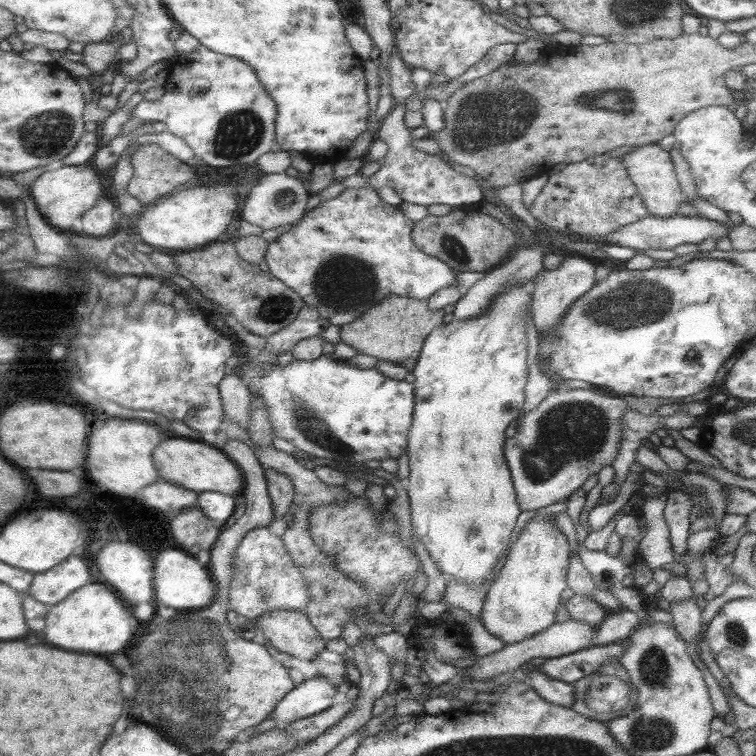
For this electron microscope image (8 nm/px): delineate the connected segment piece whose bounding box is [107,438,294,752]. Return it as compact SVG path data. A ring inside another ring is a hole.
M226 438L220 450L225 453L225 455L239 467L239 471L241 471L241 476L243 477L243 500L245 500L245 510L239 518L235 519L235 523L227 529L221 529L216 542L209 550L209 564L211 564L211 566L207 566L207 568L215 585L211 604L203 608L203 610L191 610L191 612L171 612L171 608L155 608L155 618L151 618L151 620L145 622L145 624L139 624L139 626L137 626L137 628L139 628L139 630L137 630L139 634L133 634L133 640L125 646L125 656L127 656L127 658L125 658L123 654L109 654L109 656L107 656L109 664L111 664L121 676L129 676L129 674L131 674L131 676L135 678L133 682L135 682L135 686L137 686L137 692L135 692L133 696L135 696L135 706L141 708L141 720L143 720L147 726L151 726L155 732L159 732L159 736L163 736L163 740L167 740L167 742L171 742L171 744L177 744L177 746L181 746L183 750L189 750L189 748L191 748L191 752L195 752L195 746L201 746L201 752L203 752L203 748L212 748L213 744L221 742L222 740L232 741L233 738L235 738L235 735L239 734L241 730L254 728L259 722L263 722L263 720L273 712L275 704L294 687L293 682L291 682L289 674L287 673L288 669L283 667L276 658L270 656L265 647L263 647L263 644L239 638L229 628L229 625L225 620L225 614L229 610L228 588L231 575L233 575L233 552L235 551L236 545L240 542L241 538L245 536L247 531L263 526L266 527L267 524L273 520L273 509L271 509L271 499L269 499L269 493L267 493L261 463L259 463L254 456L251 448L236 439ZM151 640L153 640L153 694L151 694Z

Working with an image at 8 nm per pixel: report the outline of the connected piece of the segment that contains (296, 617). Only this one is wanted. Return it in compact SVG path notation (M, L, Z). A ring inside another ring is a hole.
M295 610L265 612L254 624L275 650L299 660L313 660L326 644L307 616Z

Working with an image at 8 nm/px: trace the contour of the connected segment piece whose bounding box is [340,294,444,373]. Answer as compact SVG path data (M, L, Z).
M391 294L368 308L357 319L343 324L340 327L340 343L351 346L357 354L373 356L378 361L395 363L403 373L411 372L427 334L444 325L443 315L441 309L437 311L428 309L426 300L414 300Z

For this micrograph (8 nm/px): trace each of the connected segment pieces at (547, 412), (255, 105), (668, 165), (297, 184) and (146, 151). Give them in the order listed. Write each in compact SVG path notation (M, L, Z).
M555 389L530 412L522 414L515 434L505 438L502 448L520 512L561 503L590 474L611 464L619 449L618 420L625 410L622 398L598 395L589 389Z
M199 45L193 52L175 54L166 70L168 76L163 85L163 96L155 102L142 99L129 112L131 120L163 122L166 126L165 130L173 136L182 138L197 159L201 160L203 164L215 168L251 166L255 159L263 153L269 152L269 148L273 146L275 104L267 96L255 71L245 62L231 56L211 52Z
M657 144L641 145L619 159L625 165L629 181L633 183L636 193L647 210L647 215L655 216L655 218L669 218L677 214L679 204L682 203L682 192L675 179L673 163L671 163L668 151L663 150Z
M271 173L258 178L257 184L251 186L247 197L242 198L239 206L240 220L262 230L273 228L288 229L306 213L309 194L302 182L295 177L283 173Z
M153 143L137 146L135 153L131 155L131 168L131 179L127 181L125 190L127 190L129 196L133 196L142 206L156 204L161 198L167 197L181 184L191 182L191 178L195 176L195 167L188 162L182 163Z

